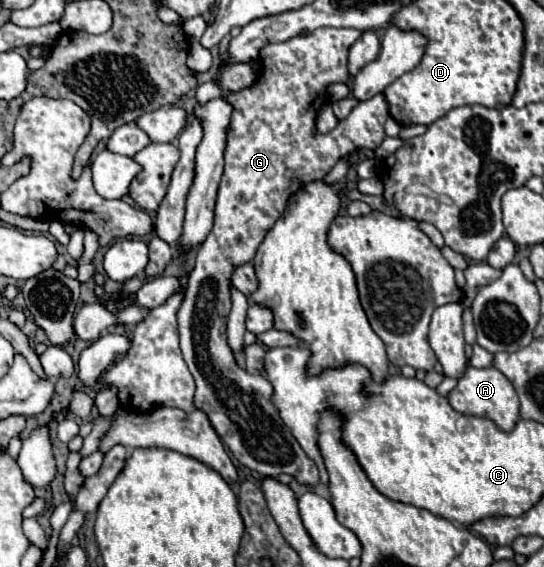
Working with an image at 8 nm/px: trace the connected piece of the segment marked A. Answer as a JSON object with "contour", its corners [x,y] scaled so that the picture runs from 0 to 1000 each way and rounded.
{"contour":[[[860,647],[853,654],[853,661],[842,668],[838,683],[824,693],[824,711],[831,714],[835,725],[853,728],[853,732],[875,732],[875,735],[897,735],[904,739],[919,757],[938,760],[945,753],[945,746],[956,739],[952,725],[956,725],[956,711],[952,711],[952,697],[941,683],[941,675],[908,647],[893,647],[893,651],[879,651],[879,647]]]}

